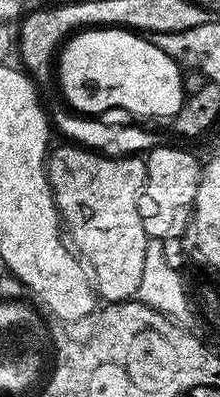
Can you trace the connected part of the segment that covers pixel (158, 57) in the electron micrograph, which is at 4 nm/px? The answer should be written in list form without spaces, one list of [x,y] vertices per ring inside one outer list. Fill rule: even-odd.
[[[84,28],[79,32],[73,33],[71,37],[65,41],[62,49],[58,54],[58,90],[65,102],[72,107],[73,110],[85,116],[104,116],[107,110],[125,110],[128,114],[137,114],[140,118],[165,118],[171,120],[176,117],[176,113],[182,108],[186,97],[186,89],[184,90],[184,78],[182,67],[174,60],[170,60],[170,56],[166,56],[166,52],[162,52],[162,48],[154,48],[154,44],[139,33],[133,32],[127,28]]]

